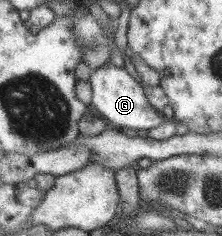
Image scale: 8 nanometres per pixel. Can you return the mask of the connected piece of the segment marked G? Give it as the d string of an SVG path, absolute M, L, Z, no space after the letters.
M110 63L93 69L89 75L89 85L91 86L91 106L103 116L103 119L113 128L125 128L137 130L150 130L159 124L173 124L177 134L185 134L187 127L183 123L177 123L175 119L166 120L164 116L158 116L152 106L147 103L142 85L135 82L135 78L128 74L123 67L115 67Z

